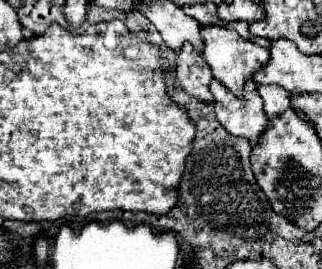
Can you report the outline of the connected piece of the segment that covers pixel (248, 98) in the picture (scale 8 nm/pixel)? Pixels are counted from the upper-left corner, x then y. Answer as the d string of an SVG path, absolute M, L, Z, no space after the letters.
M213 78L211 92L215 96L215 114L219 124L233 136L243 136L249 142L257 142L257 136L261 136L267 128L263 100L257 96L257 84L249 78L245 82L243 96L235 96Z

